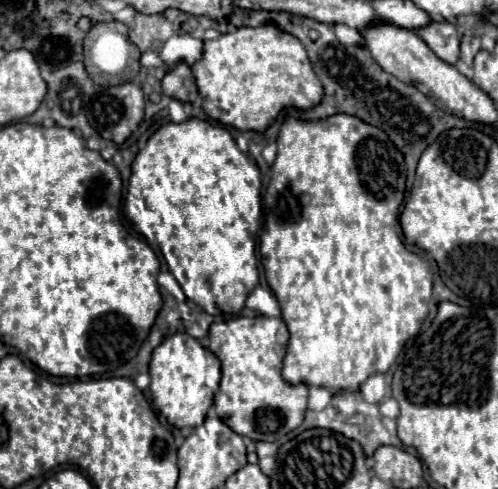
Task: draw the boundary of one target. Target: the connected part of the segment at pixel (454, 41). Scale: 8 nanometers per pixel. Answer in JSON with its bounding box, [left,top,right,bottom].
[418,19,460,63]

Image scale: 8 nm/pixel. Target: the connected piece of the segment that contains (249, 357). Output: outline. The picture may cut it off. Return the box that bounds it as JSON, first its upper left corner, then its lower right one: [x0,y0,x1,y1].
[210,317,308,441]

